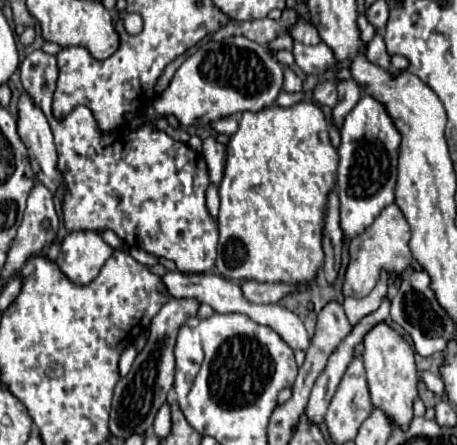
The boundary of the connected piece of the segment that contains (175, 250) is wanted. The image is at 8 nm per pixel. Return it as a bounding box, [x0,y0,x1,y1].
[21,51,217,273]

